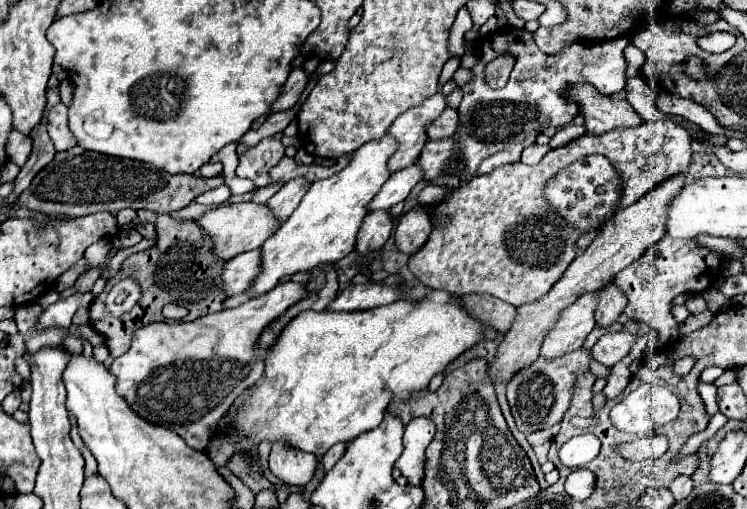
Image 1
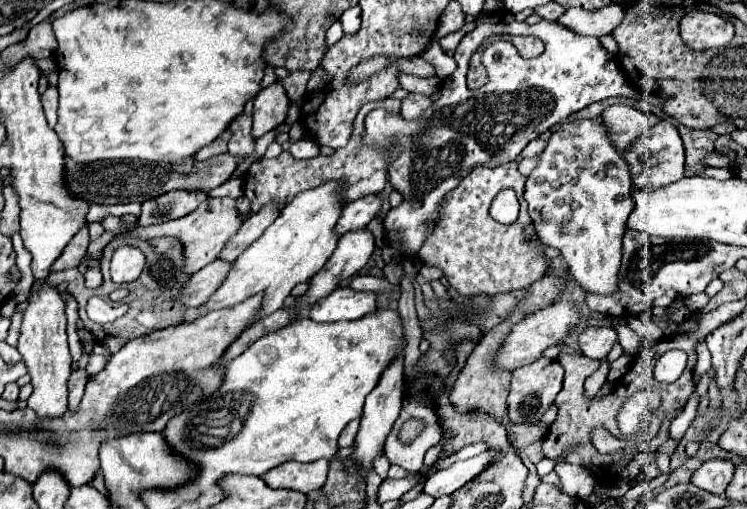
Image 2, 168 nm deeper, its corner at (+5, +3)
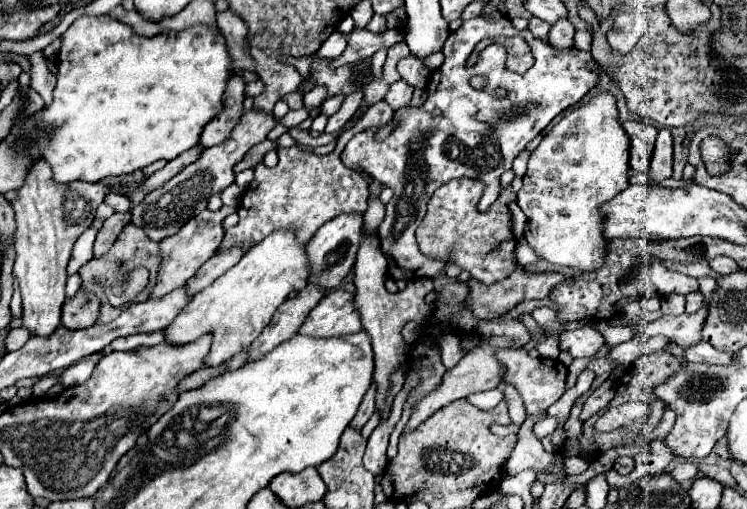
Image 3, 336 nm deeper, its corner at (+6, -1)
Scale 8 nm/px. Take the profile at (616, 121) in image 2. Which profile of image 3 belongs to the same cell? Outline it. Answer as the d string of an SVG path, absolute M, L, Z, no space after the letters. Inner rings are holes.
M627 120L627 122L623 122L623 130L627 132L627 136L631 140L631 148L629 148L631 170L647 174L649 158L653 156L653 146L655 146L655 138L657 138L657 128L647 122Z

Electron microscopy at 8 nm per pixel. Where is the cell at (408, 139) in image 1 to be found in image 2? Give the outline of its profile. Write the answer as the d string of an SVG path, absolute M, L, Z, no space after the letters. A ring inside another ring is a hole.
M384 98L384 100L376 100L376 102L364 104L358 110L358 116L354 120L354 130L352 130L350 142L346 146L334 150L332 156L322 156L320 154L320 156L310 158L310 160L294 160L290 156L290 152L282 152L278 158L272 158L272 160L268 160L268 158L256 160L250 166L250 170L246 172L246 178L244 178L244 196L250 198L252 210L248 214L242 214L242 220L246 220L248 216L256 214L258 210L262 210L262 206L266 206L268 202L276 202L278 208L282 210L296 194L312 190L316 186L322 186L322 184L326 184L330 180L342 184L340 198L342 198L344 204L354 202L358 198L364 198L368 194L382 192L384 186L386 186L386 180L388 180L388 170L386 170L388 162L386 162L386 158L378 150L366 148L360 142L360 134L364 132L364 118L374 108L386 108L386 110L392 110L392 112L400 112L400 100Z

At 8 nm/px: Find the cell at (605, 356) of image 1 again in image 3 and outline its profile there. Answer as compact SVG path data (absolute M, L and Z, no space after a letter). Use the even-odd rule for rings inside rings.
M583 326L561 336L559 348L567 350L573 358L593 358L605 346L605 338L599 330Z

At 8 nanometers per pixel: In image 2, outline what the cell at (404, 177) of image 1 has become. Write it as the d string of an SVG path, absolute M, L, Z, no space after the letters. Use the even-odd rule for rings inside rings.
M378 196L354 200L342 208L342 214L340 214L334 230L338 236L352 232L352 230L362 230L370 224L370 220L374 220L378 216L378 212L380 212L380 198Z

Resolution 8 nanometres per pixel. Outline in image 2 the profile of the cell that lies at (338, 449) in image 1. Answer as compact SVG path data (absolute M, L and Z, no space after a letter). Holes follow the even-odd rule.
M360 418L350 422L342 434L340 434L340 440L338 440L338 446L352 446L354 444L354 438L356 438L356 432L358 432L358 426L360 426Z

